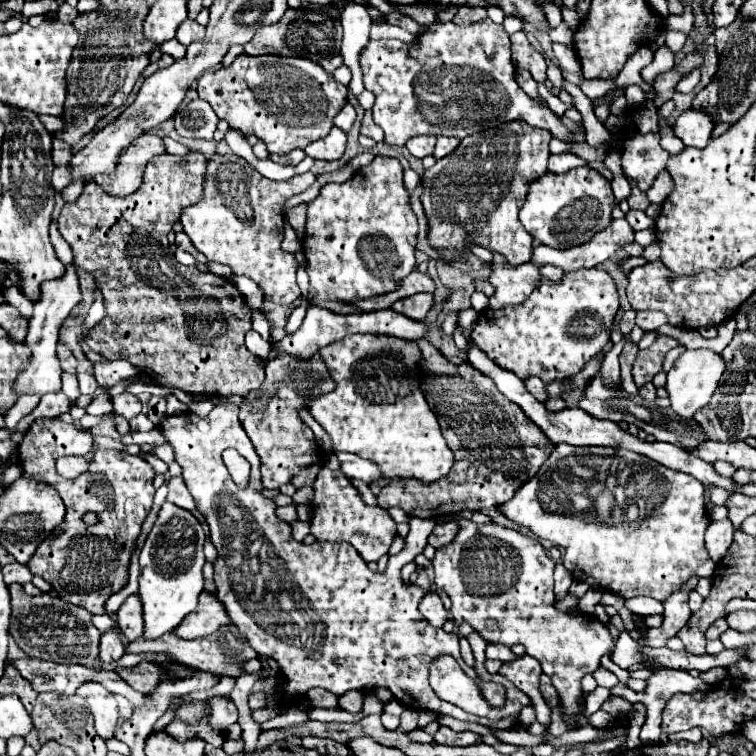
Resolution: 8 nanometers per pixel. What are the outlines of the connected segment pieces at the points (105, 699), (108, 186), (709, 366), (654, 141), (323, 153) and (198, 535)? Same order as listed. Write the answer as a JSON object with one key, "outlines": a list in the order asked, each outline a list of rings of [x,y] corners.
{"outlines":[[[[86,681],[86,685],[80,685],[76,689],[76,695],[84,697],[84,701],[90,705],[98,735],[110,739],[114,735],[114,725],[118,719],[118,705],[112,699],[112,693],[106,691],[100,683]]],[[[144,133],[142,137],[138,137],[134,141],[134,145],[130,145],[128,149],[122,151],[122,157],[120,157],[114,173],[98,175],[98,177],[94,177],[94,181],[106,193],[116,195],[116,197],[126,197],[140,187],[146,163],[160,153],[164,153],[162,139],[154,133]]],[[[688,349],[684,351],[674,367],[668,371],[668,383],[666,385],[666,391],[668,391],[668,399],[670,399],[670,407],[680,415],[680,417],[686,417],[686,419],[692,419],[694,413],[702,407],[706,407],[718,387],[718,381],[724,373],[724,361],[718,353],[710,351],[710,349]]],[[[630,131],[622,141],[622,171],[642,189],[648,191],[656,175],[666,167],[668,153],[660,147],[658,133]]],[[[332,127],[324,139],[310,143],[304,151],[310,157],[332,161],[332,159],[340,159],[344,149],[346,149],[346,133],[342,133],[338,127]]],[[[164,503],[162,509],[158,511],[158,519],[140,551],[140,599],[144,605],[144,637],[148,639],[156,639],[162,633],[172,631],[174,627],[180,625],[180,621],[196,609],[198,605],[198,595],[204,589],[204,577],[202,577],[202,567],[204,567],[204,553],[202,553],[202,545],[204,545],[204,531],[200,529],[200,521],[186,509],[172,505],[172,503]]]]}

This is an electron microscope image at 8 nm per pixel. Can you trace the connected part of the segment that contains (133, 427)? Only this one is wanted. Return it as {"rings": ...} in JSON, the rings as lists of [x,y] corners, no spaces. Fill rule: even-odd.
{"rings":[[[140,413],[136,419],[130,421],[130,431],[150,431],[150,429],[154,429],[154,423],[144,413]]]}

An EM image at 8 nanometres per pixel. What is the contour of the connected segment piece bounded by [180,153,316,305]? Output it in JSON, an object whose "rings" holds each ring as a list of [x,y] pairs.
{"rings":[[[214,153],[210,161],[206,163],[206,179],[204,179],[204,193],[202,199],[180,213],[180,223],[186,231],[186,235],[192,239],[194,247],[206,255],[208,261],[224,263],[232,269],[232,275],[244,275],[252,279],[262,291],[264,299],[278,303],[278,305],[294,305],[300,297],[300,289],[296,285],[296,269],[298,261],[292,253],[286,253],[280,249],[280,243],[284,239],[284,203],[306,191],[316,179],[298,179],[292,177],[284,183],[276,183],[260,175],[244,157],[238,157],[234,153],[220,155]]]}

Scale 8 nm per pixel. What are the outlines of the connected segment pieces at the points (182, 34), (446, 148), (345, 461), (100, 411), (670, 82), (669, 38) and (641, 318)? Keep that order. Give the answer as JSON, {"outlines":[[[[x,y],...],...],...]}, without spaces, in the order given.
{"outlines":[[[[186,19],[178,31],[176,31],[176,39],[182,43],[182,45],[190,45],[194,41],[200,41],[202,39],[202,33],[204,33],[204,27],[198,25],[196,21],[192,19]]],[[[438,137],[438,141],[436,141],[436,149],[434,149],[434,157],[436,159],[442,159],[442,157],[446,157],[446,155],[450,155],[456,147],[458,147],[458,139],[454,139],[454,137]]],[[[340,453],[338,461],[340,461],[342,473],[346,477],[350,477],[350,479],[362,479],[362,481],[370,483],[370,481],[378,481],[378,477],[380,477],[378,467],[372,461],[366,461],[366,459],[358,457],[358,455]]],[[[100,395],[100,397],[92,397],[92,401],[86,407],[86,413],[90,415],[104,415],[112,411],[112,401],[108,395]]],[[[670,69],[666,75],[662,75],[660,79],[654,81],[654,91],[656,91],[654,105],[656,105],[656,107],[662,107],[668,99],[672,99],[678,81],[680,81],[680,75],[678,75],[674,69]]],[[[670,31],[670,35],[666,35],[666,45],[670,49],[674,49],[674,53],[678,53],[682,49],[684,41],[686,41],[686,33],[682,33],[682,31]]],[[[642,311],[636,315],[636,325],[644,331],[654,331],[666,321],[666,315],[662,311]]]]}

